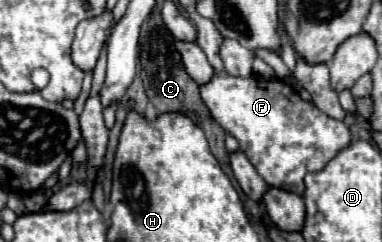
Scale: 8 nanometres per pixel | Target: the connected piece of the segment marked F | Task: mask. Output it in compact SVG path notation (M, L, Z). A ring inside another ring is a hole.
M216 74L210 84L200 86L200 92L214 120L238 140L240 150L252 162L256 172L268 186L280 190L302 194L304 176L308 172L320 172L352 142L344 122L326 116L312 102L294 94L296 90L290 84L278 78L260 80Z

